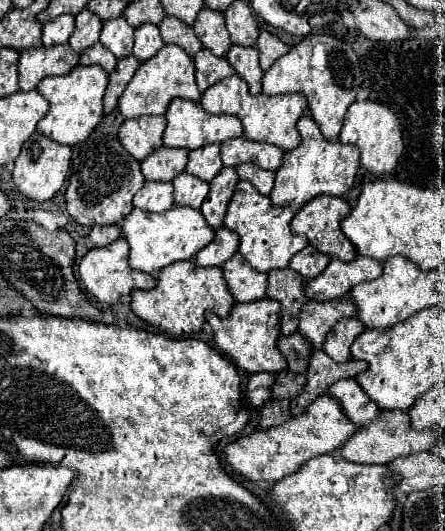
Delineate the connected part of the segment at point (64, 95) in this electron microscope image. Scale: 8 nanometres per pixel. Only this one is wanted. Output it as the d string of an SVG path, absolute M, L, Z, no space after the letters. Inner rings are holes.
M75 67L65 77L47 77L37 85L37 91L49 101L49 113L37 123L37 131L61 145L77 145L85 141L103 121L103 95L109 83L109 73L103 67Z

